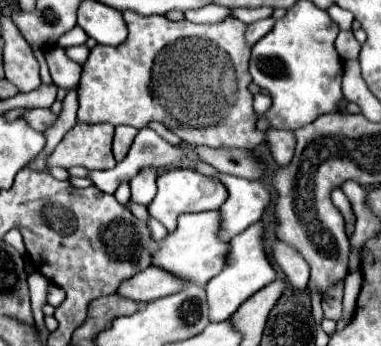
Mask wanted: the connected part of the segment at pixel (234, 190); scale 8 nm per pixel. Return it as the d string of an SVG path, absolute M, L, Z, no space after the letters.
M198 161L193 167L206 176L219 179L227 191L227 201L219 207L219 231L217 237L221 241L229 241L231 237L245 231L249 225L257 223L269 205L269 191L261 181L249 181L235 175L223 175L207 163Z

